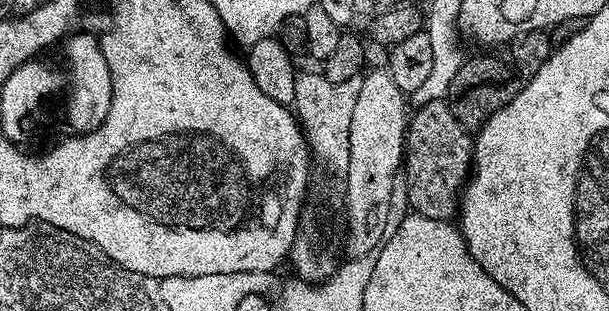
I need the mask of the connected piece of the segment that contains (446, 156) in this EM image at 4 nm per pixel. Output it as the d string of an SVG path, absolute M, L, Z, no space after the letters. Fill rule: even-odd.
M445 100L430 101L411 112L404 163L411 210L427 219L451 220L457 214L462 192L474 166L474 139L469 128L463 127L458 117L454 117Z

